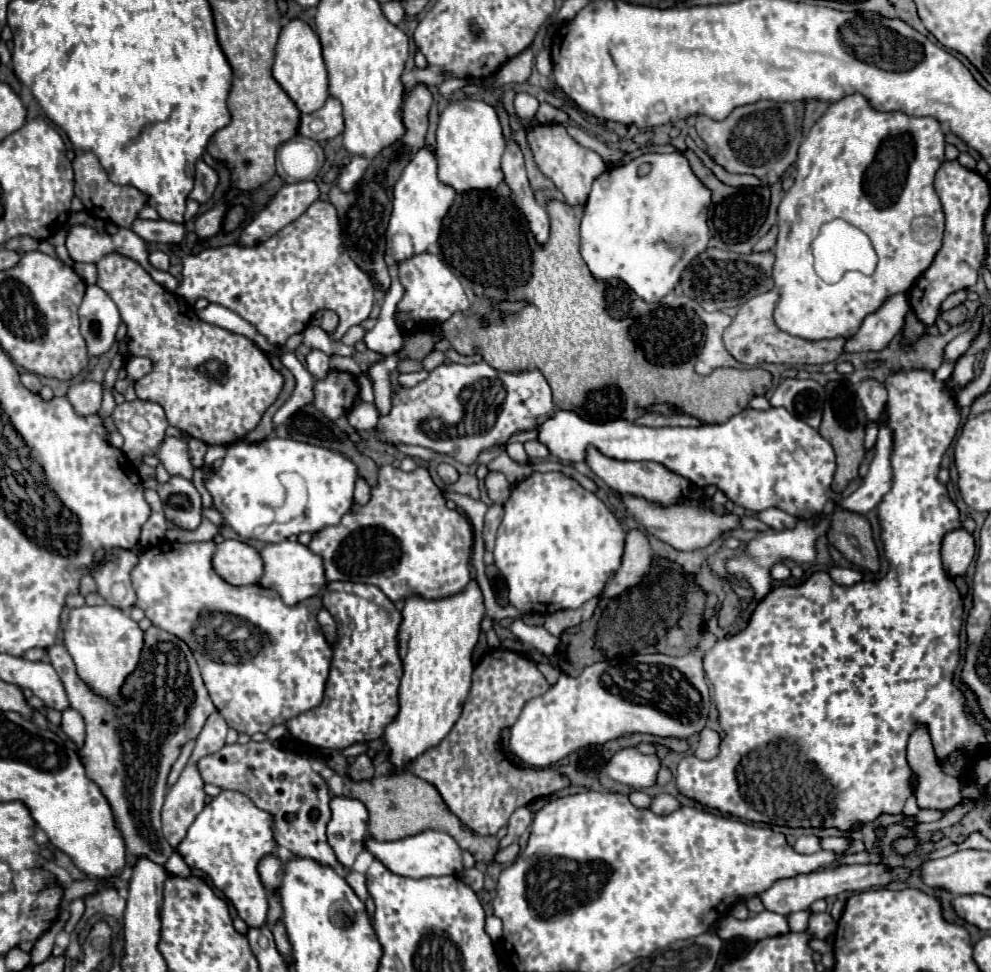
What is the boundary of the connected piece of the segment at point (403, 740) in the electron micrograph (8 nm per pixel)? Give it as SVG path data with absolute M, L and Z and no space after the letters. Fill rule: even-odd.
M471 579L461 593L443 599L411 595L405 601L399 629L399 655L405 671L399 687L401 707L397 719L385 729L385 743L391 749L395 771L409 767L425 749L439 745L459 719L471 689L473 649L479 641L483 615L483 595L475 579Z

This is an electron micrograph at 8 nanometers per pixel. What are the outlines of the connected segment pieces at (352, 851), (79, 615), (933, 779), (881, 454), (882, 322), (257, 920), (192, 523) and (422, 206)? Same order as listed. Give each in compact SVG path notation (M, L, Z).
M349 797L331 799L333 817L327 825L327 839L333 847L337 861L351 869L355 857L365 849L367 835L367 809L361 801Z
M83 605L71 609L69 621L63 627L63 639L69 655L77 665L79 677L101 697L109 697L115 705L121 703L121 681L137 667L137 657L141 653L143 631L139 625L121 609L113 605Z
M919 725L907 745L909 765L917 765L917 805L919 809L937 809L947 811L955 807L963 797L959 791L959 779L945 775L939 767L933 743L925 725Z
M879 426L875 446L876 451L875 455L873 455L873 461L869 465L869 473L865 475L861 487L855 493L851 493L849 497L841 499L841 503L839 503L841 509L865 515L891 489L893 471L891 471L890 455L893 446L893 436L888 427Z
M897 293L881 305L875 313L865 317L861 329L845 341L845 353L859 353L859 351L881 351L887 343L901 333L905 315L909 311L907 295Z
M221 791L197 815L177 851L191 869L205 873L217 889L221 889L235 905L239 917L247 925L263 925L267 921L267 889L263 887L257 863L269 853L277 853L271 831L273 819L257 809L243 793Z
M171 477L167 483L159 485L159 497L163 501L165 517L175 527L197 529L201 523L201 495L191 481L183 477Z
M427 145L421 147L413 155L413 159L407 163L407 167L403 169L395 185L393 213L391 213L389 229L387 229L387 251L385 251L387 265L427 251L429 245L433 245L439 239L441 221L447 215L453 199L455 199L455 189L439 181L437 177L435 153Z

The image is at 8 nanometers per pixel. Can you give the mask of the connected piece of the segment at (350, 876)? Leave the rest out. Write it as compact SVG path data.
M349 871L349 873L345 875L345 881L351 885L351 889L357 893L357 897L359 897L361 901L365 901L365 899L369 897L367 885L365 885L365 875L361 875L361 873L357 873L357 871Z

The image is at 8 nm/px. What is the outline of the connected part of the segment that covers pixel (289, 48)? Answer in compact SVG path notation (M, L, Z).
M291 19L279 35L275 47L275 63L273 63L273 77L285 89L285 93L295 101L301 113L313 113L321 109L327 101L327 69L321 55L321 43L317 33L301 19Z

